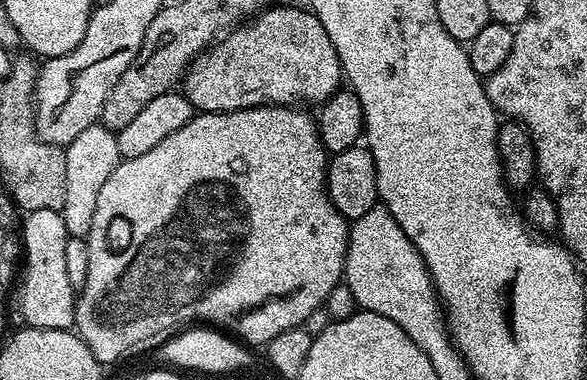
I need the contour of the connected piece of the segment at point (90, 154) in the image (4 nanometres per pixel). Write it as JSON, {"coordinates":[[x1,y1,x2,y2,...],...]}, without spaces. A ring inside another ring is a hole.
{"coordinates":[[96,123,85,127,85,131,81,131,81,135,77,135,77,139,73,139,65,147,67,150,67,158,65,159,65,207,61,212,65,219,68,234,72,237,86,238,89,227,93,227,93,211,97,211,97,195,101,191,105,179,109,179,109,175,113,175,113,171,120,163,121,158,115,135,116,130,106,129,101,123]]}

